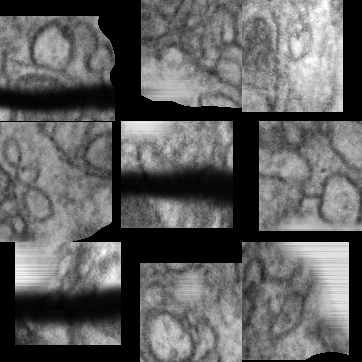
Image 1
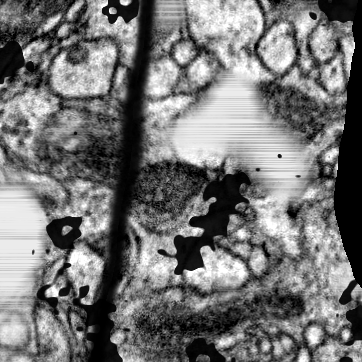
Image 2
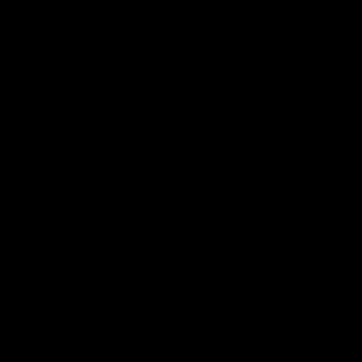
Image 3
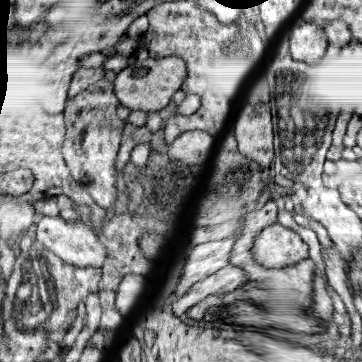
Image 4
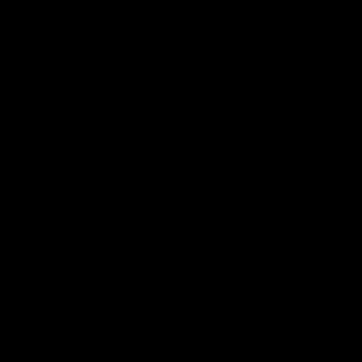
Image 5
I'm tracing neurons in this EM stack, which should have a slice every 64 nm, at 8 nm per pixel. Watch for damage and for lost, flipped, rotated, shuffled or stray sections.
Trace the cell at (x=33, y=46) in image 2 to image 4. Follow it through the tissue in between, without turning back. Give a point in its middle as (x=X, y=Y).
(x=84, y=79)

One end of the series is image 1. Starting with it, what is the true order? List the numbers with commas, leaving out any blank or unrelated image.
1, 4, 2

